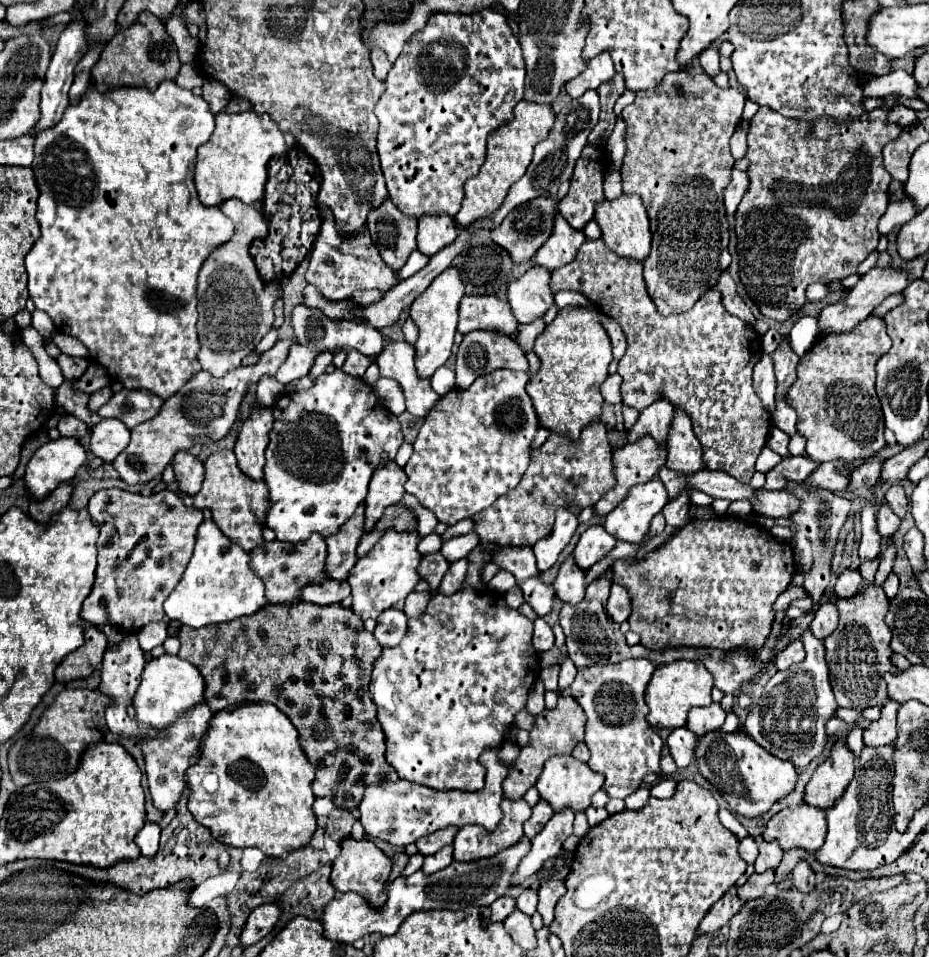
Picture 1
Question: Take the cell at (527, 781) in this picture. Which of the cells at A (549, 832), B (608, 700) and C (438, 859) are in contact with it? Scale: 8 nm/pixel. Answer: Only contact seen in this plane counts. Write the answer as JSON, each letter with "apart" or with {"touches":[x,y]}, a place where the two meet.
{"A":"apart","B":{"touches":[581,708]},"C":"apart"}

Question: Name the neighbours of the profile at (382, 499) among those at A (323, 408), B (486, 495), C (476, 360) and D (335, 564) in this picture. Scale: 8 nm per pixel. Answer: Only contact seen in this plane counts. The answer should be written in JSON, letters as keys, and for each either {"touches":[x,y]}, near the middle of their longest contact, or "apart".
{"A":{"touches":[371,477]},"B":{"touches":[405,481]},"C":"apart","D":{"touches":[364,517]}}

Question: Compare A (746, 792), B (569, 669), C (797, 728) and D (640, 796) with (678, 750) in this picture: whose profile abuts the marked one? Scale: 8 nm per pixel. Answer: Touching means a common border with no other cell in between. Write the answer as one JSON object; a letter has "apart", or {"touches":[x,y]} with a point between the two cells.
{"A":{"touches":[694,750]},"B":"apart","C":"apart","D":"apart"}

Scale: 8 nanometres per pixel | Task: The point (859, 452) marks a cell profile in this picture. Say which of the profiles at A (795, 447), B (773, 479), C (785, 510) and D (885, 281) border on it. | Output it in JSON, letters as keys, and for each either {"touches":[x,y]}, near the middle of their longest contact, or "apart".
{"A":{"touches":[805,440]},"B":{"touches":[812,459]},"C":"apart","D":{"touches":[848,332]}}

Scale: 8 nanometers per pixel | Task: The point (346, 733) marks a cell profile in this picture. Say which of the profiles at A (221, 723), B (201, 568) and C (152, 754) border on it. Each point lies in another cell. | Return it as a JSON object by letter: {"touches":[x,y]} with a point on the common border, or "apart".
{"A":{"touches":[291,724]},"B":{"touches":[226,622]},"C":{"touches":[210,708]}}

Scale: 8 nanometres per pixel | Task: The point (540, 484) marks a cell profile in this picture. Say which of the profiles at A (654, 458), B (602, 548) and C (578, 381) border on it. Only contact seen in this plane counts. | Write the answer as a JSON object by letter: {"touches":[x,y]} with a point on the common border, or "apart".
{"A":{"touches":[614,475]},"B":"apart","C":{"touches":[580,432]}}

